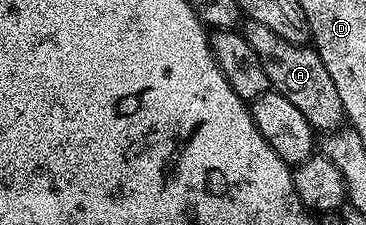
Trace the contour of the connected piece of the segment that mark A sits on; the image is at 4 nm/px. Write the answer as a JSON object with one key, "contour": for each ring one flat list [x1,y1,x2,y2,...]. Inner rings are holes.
{"contour":[[247,20,242,25,241,34,247,39,249,46,253,46,257,58,261,58,261,66,265,69,271,88,288,98,305,115,305,120,315,131,331,134,344,125,346,116,341,96,337,94,333,77,329,75,329,70,325,70,325,62,321,62,314,47,285,42,281,34,273,34,269,26,261,26,261,22,252,20]]}

